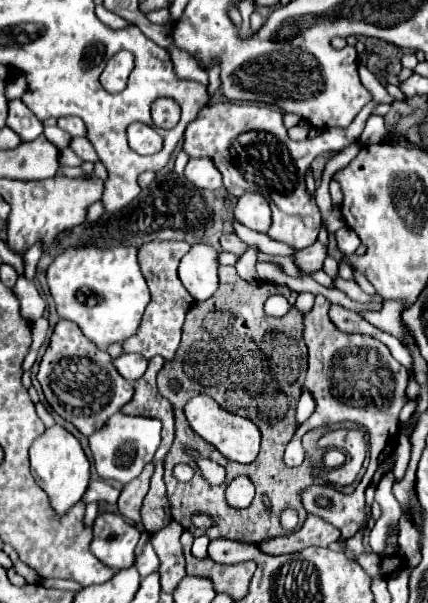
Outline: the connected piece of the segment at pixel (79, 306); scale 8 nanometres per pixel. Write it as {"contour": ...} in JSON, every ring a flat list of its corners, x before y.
{"contour":[[74,247,48,267,46,279,58,315,78,323,82,333,102,349,132,337,150,301,148,285,136,263,136,251,136,247]]}

